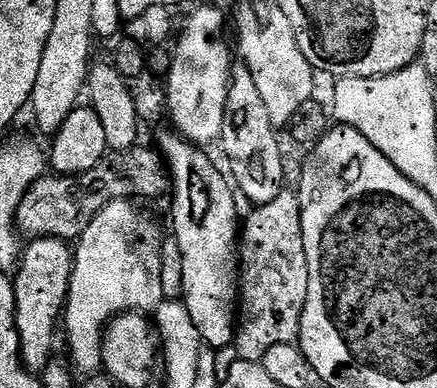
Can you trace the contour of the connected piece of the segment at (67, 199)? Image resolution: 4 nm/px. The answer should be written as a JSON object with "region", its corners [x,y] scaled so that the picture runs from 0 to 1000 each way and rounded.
{"region":[[[316,369],[288,389],[240,394],[224,430],[206,430],[206,441],[158,456],[103,451],[87,459],[41,534],[39,593],[64,616],[128,611],[135,621],[165,626],[206,585],[215,554],[224,554],[233,534],[311,508],[366,508],[373,497],[378,505],[389,487],[384,428],[373,402],[348,384],[327,384],[327,371]]]}

